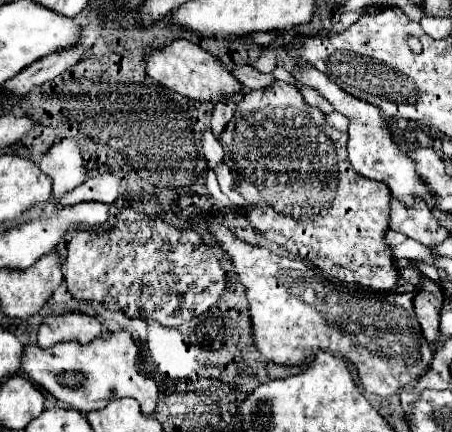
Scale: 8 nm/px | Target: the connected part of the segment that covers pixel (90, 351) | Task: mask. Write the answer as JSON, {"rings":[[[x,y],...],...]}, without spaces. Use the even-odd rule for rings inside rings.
{"rings":[[[124,331],[120,333],[106,333],[94,343],[78,345],[78,343],[58,343],[50,349],[38,349],[36,345],[28,345],[22,357],[22,371],[50,391],[58,401],[66,407],[76,409],[80,413],[90,413],[94,409],[102,409],[108,405],[110,399],[132,397],[140,403],[140,411],[144,415],[154,415],[158,403],[158,387],[154,379],[142,373],[142,357],[132,341],[132,337]],[[66,373],[82,375],[82,383],[76,387],[68,387],[60,383],[60,377]]]}

